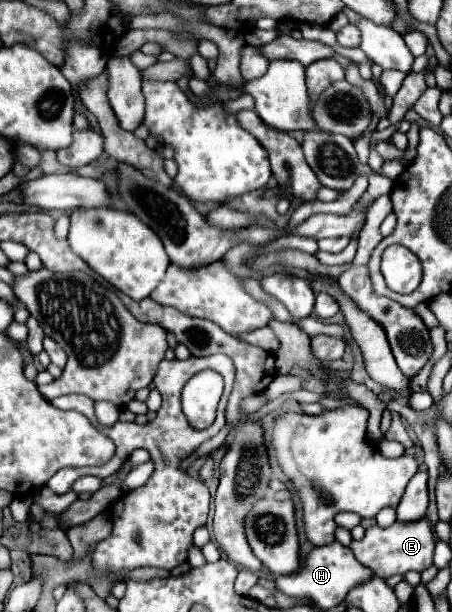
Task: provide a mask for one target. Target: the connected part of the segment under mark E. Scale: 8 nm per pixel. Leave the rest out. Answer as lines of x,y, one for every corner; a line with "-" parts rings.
421,517
417,521
399,523
395,521
391,527
379,527
373,525
365,531
365,537
361,541
353,541
349,547
353,555
363,563
365,567
371,567
377,577
391,577
391,575
405,575
407,571
425,571
433,565
433,549
435,549
435,533
433,525
427,517

